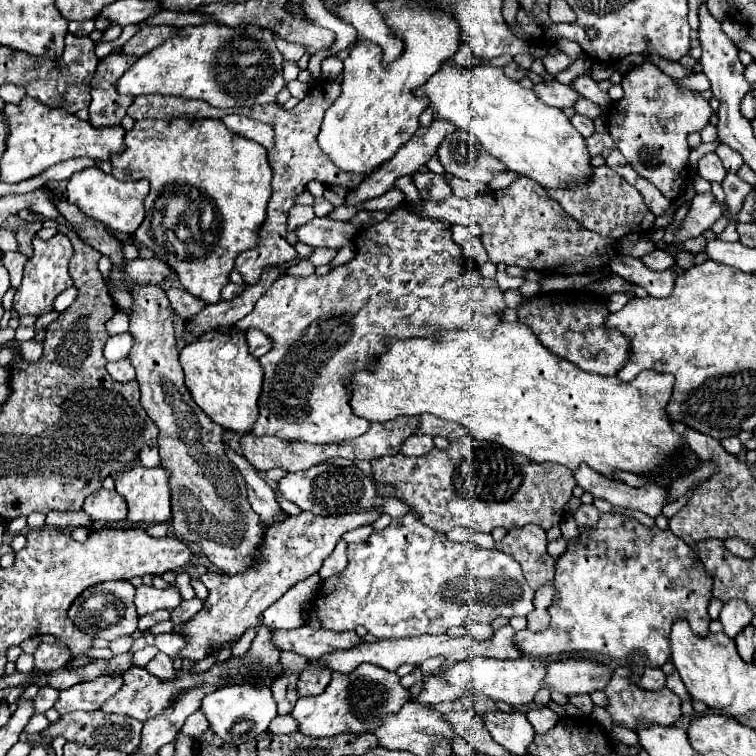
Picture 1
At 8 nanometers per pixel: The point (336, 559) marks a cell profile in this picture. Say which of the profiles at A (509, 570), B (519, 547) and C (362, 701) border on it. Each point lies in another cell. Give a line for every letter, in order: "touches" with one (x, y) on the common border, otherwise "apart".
A: touches (344, 569)
B: apart
C: apart

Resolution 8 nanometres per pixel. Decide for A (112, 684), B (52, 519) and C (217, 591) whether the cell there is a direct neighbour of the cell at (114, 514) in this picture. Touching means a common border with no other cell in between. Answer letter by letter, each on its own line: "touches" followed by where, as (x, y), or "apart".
A: apart
B: touches (86, 515)
C: apart

